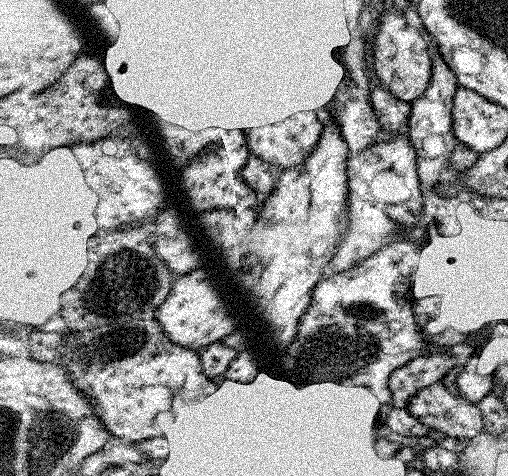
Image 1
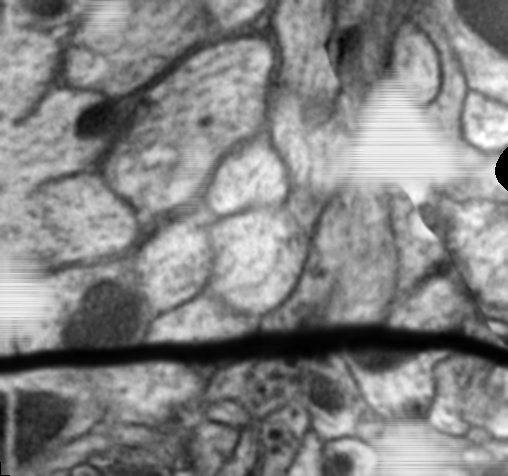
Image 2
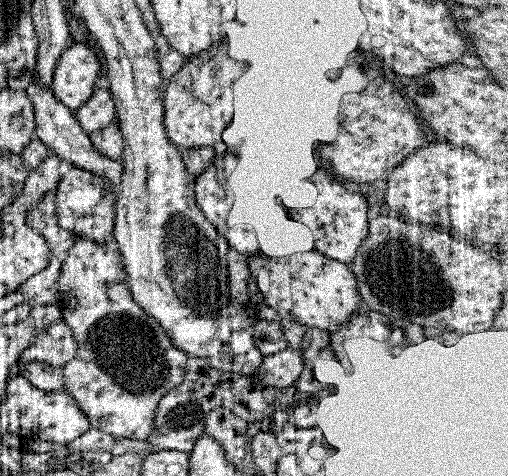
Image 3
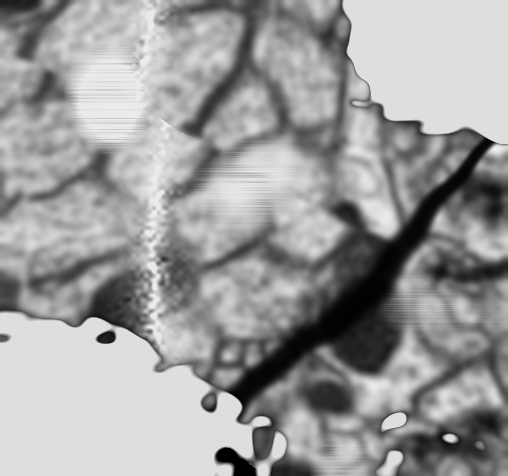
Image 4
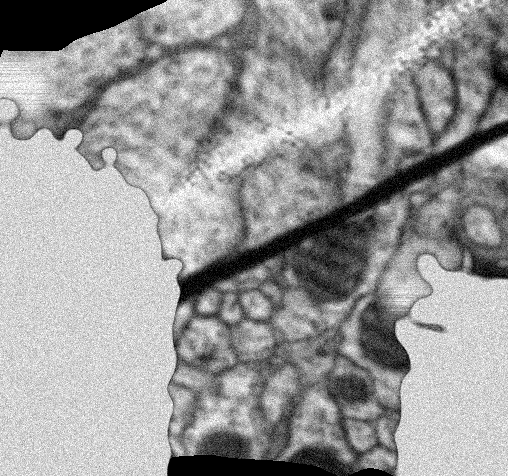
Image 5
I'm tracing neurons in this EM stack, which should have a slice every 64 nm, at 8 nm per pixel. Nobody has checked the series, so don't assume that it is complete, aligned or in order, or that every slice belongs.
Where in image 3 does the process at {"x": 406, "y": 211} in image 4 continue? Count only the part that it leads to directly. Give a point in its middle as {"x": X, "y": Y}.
{"x": 54, "y": 125}

